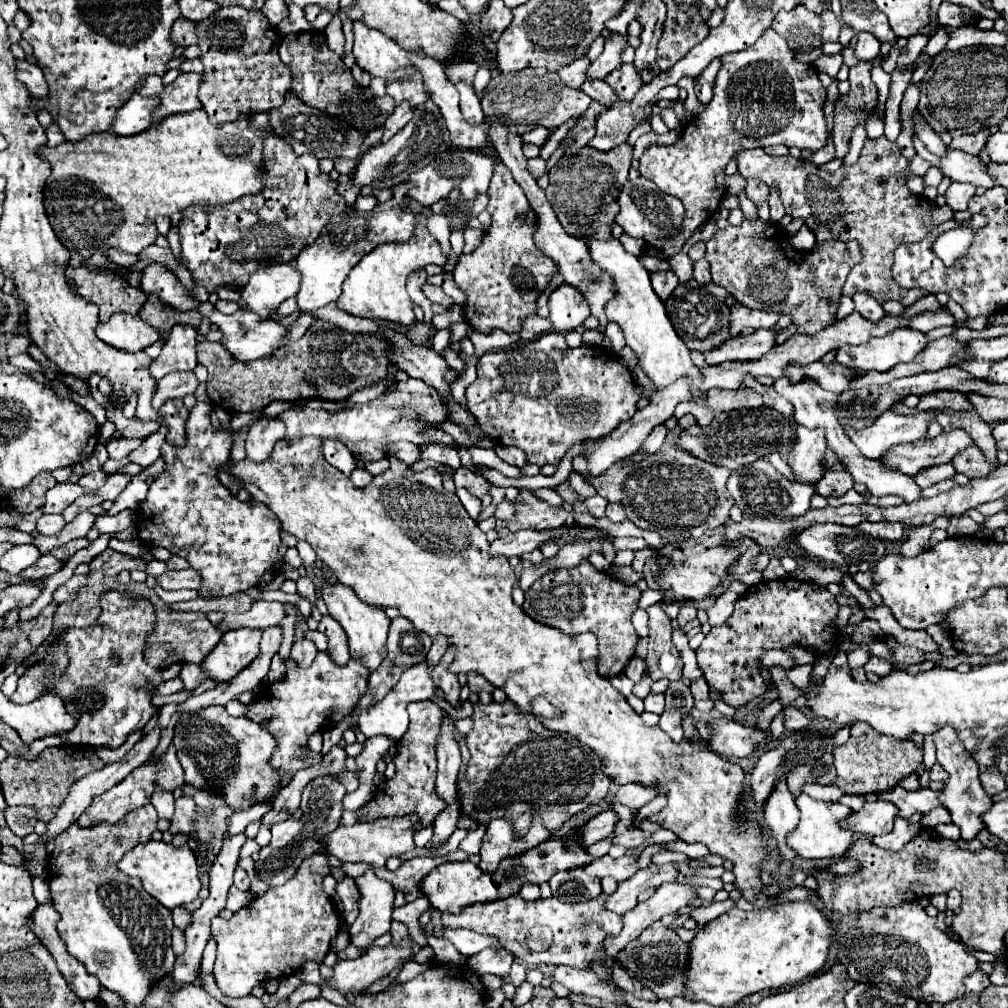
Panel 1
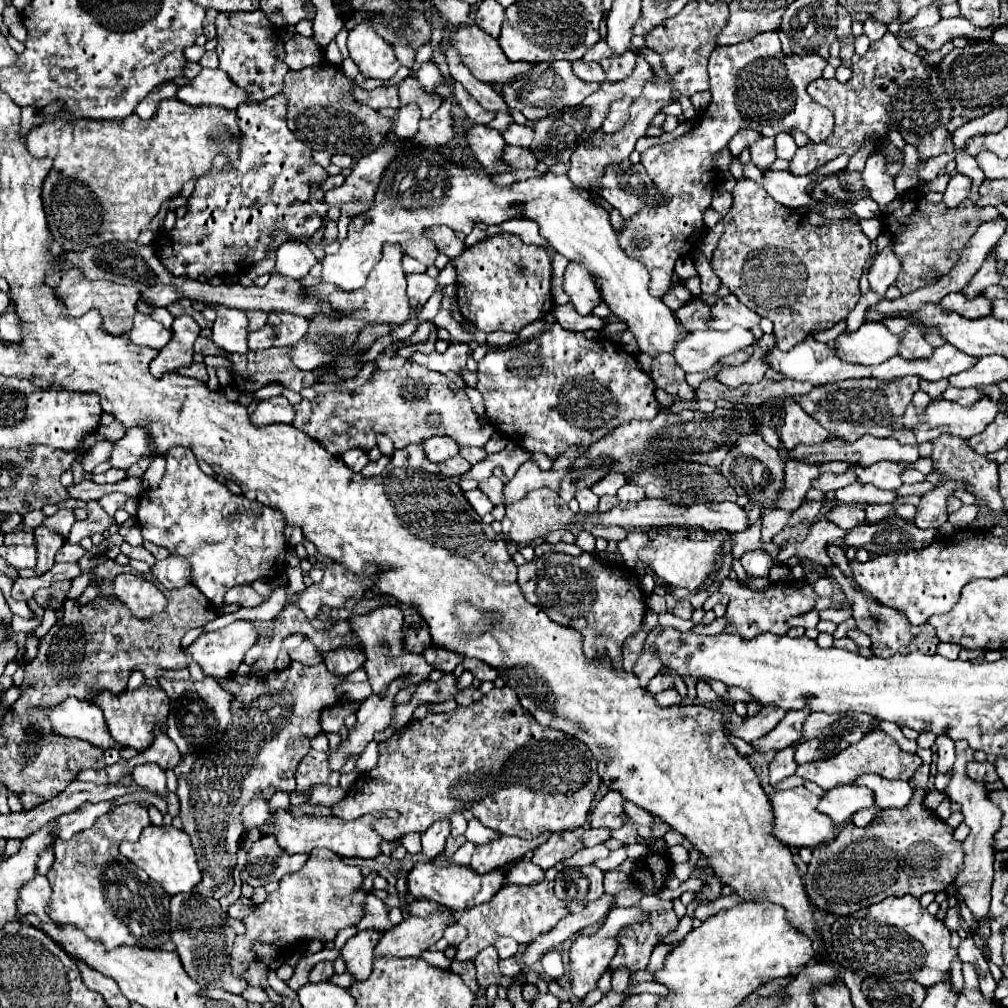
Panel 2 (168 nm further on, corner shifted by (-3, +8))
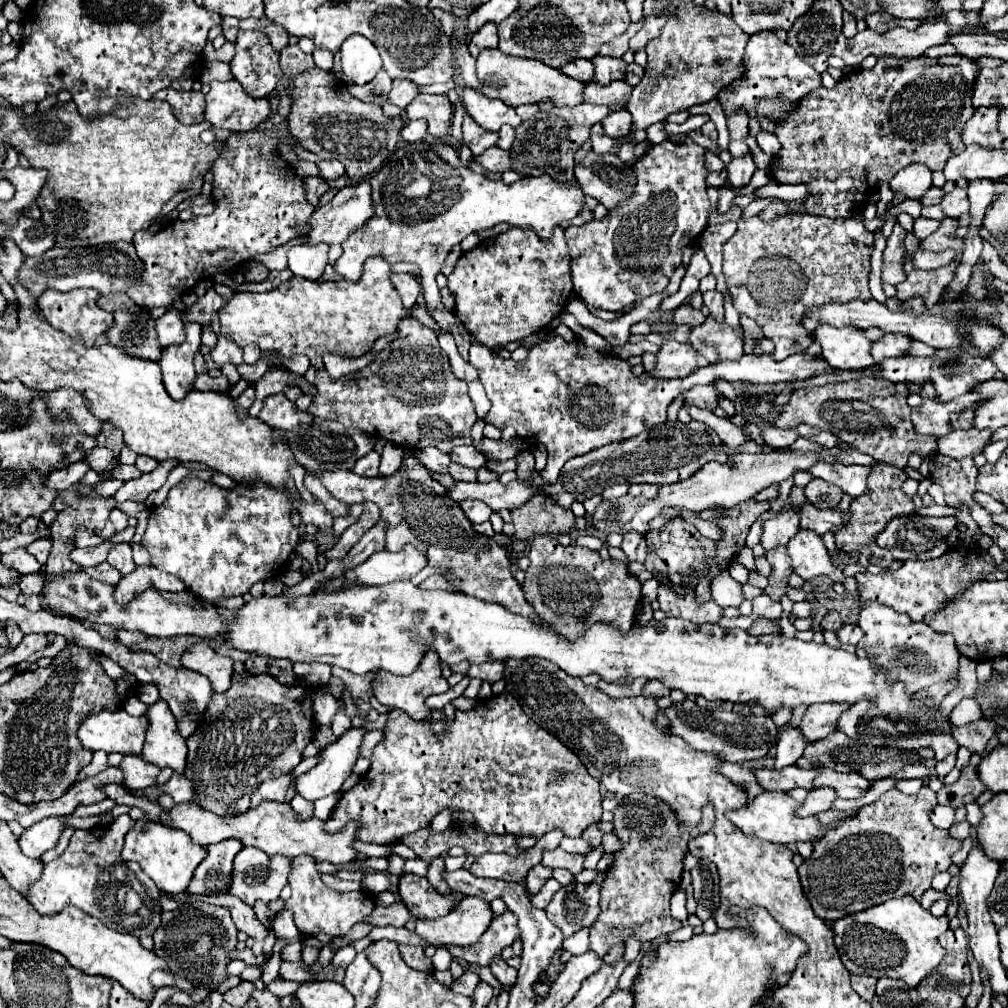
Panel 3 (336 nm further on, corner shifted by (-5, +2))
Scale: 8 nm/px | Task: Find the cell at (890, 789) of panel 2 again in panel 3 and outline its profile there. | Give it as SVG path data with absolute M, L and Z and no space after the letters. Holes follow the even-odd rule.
M819 767L817 769L817 781L813 781L813 787L833 787L839 797L843 799L861 799L869 789L869 781L857 773L839 773L835 769Z

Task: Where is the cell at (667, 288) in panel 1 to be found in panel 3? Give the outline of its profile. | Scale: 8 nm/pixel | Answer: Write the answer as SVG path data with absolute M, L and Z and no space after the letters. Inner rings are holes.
M683 303L681 307L677 307L675 311L675 323L677 325L689 325L689 327L697 327L705 323L705 315L697 309L693 309L689 303Z

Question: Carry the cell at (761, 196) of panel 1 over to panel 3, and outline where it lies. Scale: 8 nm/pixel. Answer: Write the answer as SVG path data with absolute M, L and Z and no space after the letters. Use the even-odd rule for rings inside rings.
M761 131L761 133L757 135L757 143L759 143L761 151L767 153L767 155L775 155L777 149L781 147L781 145L779 145L779 139L777 139L773 133L767 133L767 131Z

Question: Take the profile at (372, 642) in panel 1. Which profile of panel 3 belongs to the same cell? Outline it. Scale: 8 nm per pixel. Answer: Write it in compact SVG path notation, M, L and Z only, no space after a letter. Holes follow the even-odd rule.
M429 651L421 665L411 673L411 675L405 675L405 677L399 677L399 675L391 675L391 673L385 673L385 671L377 671L377 681L373 683L373 693L375 697L387 705L387 707L395 707L395 709L401 709L405 711L409 717L417 719L417 721L431 721L431 709L425 705L425 699L429 695L435 695L439 693L445 693L449 689L449 683L447 679L441 675L441 661L439 657Z

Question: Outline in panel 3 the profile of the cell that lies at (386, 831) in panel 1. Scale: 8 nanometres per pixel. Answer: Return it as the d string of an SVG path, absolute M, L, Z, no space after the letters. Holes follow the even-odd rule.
M103 785L101 787L109 799L113 799L117 805L129 805L129 807L139 807L151 821L161 821L169 827L181 829L191 835L191 839L199 845L211 845L219 843L225 839L237 839L245 847L257 847L265 851L269 857L271 855L285 855L285 857L297 857L297 855L311 855L317 861L329 861L335 865L345 865L357 859L357 851L353 849L353 841L357 835L357 825L349 823L345 829L337 833L327 833L323 831L323 821L319 819L307 819L299 821L297 813L291 809L289 803L273 803L273 801L263 801L255 809L247 809L241 815L215 815L207 809L203 809L197 803L179 803L173 809L163 809L157 801L151 801L147 797L137 797L123 785Z

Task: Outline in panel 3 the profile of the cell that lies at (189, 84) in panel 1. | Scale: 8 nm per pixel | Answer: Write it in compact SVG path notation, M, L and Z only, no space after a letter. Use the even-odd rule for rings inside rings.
M211 81L205 119L219 129L251 131L271 115L269 101L249 97L239 81Z

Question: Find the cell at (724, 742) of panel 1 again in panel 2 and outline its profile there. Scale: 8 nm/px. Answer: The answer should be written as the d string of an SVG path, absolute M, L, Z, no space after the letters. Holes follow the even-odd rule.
M789 711L781 723L777 727L773 727L769 731L769 735L763 735L763 739L755 739L755 743L751 743L759 753L767 753L767 751L781 751L785 747L789 747L791 743L795 743L801 737L801 725L807 719L809 711Z

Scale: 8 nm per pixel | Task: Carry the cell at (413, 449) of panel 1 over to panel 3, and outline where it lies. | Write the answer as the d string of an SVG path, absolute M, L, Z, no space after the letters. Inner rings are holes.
M461 445L461 447L455 447L451 457L455 459L455 463L459 465L465 465L465 467L471 467L471 469L481 469L485 465L485 455L479 453L473 445Z

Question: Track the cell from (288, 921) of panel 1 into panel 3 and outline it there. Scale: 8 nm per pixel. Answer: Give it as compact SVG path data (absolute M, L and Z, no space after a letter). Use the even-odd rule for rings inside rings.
M301 855L293 859L293 867L289 873L289 885L293 889L291 897L285 901L285 907L293 911L295 925L303 935L317 935L327 933L335 937L343 937L355 923L363 921L373 907L375 899L367 891L351 891L351 893L337 893L329 889L321 879L315 867L315 859L309 855Z

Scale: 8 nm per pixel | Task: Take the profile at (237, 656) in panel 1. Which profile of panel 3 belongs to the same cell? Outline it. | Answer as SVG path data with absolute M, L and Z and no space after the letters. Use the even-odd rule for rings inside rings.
M205 643L191 645L181 655L183 667L205 675L211 681L213 693L223 693L231 685L231 673L233 673L233 661L229 657L219 655L215 649L211 649Z

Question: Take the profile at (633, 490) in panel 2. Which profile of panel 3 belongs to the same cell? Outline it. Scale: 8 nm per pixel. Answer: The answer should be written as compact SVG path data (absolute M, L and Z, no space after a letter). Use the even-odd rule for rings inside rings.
M631 485L629 495L635 495L635 497L643 495L647 499L651 499L651 497L657 495L657 489L659 489L659 485Z

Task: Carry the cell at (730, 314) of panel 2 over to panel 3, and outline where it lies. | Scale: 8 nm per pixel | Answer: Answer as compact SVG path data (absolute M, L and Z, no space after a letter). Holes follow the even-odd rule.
M707 317L701 327L691 329L689 343L709 363L739 359L743 355L743 337L735 333L727 323L713 321L713 317Z

